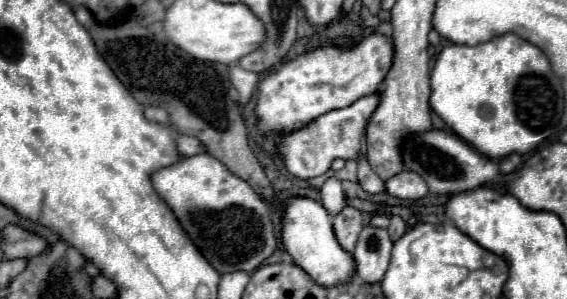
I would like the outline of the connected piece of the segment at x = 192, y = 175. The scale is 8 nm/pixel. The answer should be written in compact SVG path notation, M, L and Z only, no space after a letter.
M207 153L179 157L177 163L151 173L151 183L171 207L187 237L219 273L251 273L273 255L277 239L269 205L215 157Z

